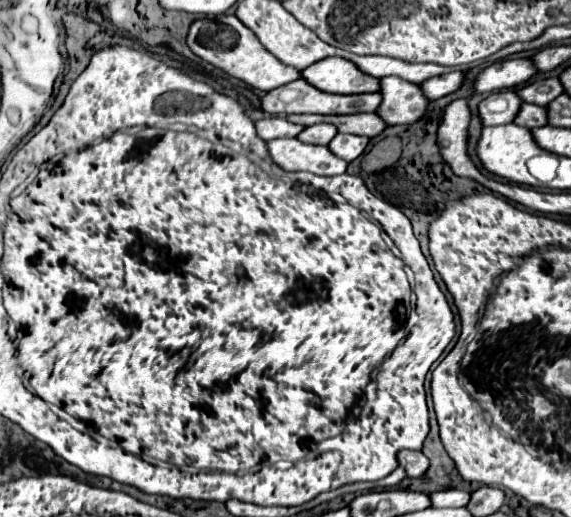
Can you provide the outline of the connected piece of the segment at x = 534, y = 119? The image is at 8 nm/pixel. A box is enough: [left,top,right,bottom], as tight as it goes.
[517,104,549,128]

